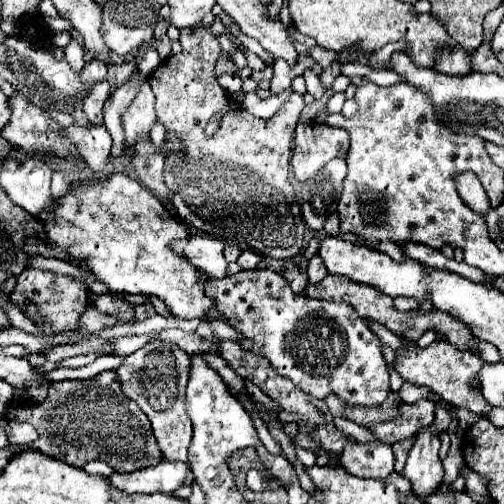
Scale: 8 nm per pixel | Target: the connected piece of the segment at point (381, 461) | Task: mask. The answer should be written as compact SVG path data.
M351 438L339 460L347 472L361 478L387 478L395 462L389 444L359 444Z

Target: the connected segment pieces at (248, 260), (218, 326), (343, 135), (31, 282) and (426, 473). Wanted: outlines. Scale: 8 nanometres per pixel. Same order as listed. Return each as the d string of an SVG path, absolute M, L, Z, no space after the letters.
M243 250L237 264L243 268L243 270L249 270L249 268L255 268L255 264L261 260L261 254L255 252L255 250Z
M221 320L212 321L211 329L213 335L220 340L232 340L238 343L242 341L242 338L236 332L234 332L229 324Z
M303 122L295 130L295 148L291 168L297 182L307 182L333 158L345 158L349 152L349 132L317 122Z
M27 268L21 276L17 276L17 286L9 298L21 310L25 308L27 300L33 300L41 318L47 318L55 330L73 330L73 326L77 324L77 318L81 316L81 310L85 310L85 298L89 298L89 290L83 282L79 282L75 278Z
M435 424L421 428L415 434L415 442L409 450L403 476L411 482L413 494L417 498L431 494L443 482L443 466L437 456L439 446L441 442L439 434L435 432Z

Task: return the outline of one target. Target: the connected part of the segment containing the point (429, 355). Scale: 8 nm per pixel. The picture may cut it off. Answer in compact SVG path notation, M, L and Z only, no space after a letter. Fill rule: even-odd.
M437 340L437 342L429 344L425 350L417 348L417 344L413 344L413 342L405 342L405 344L407 344L407 350L395 358L397 372L401 374L403 380L417 384L417 386L431 388L437 396L441 396L443 400L447 400L449 404L453 404L457 408L467 408L475 414L491 412L489 402L485 402L485 398L481 394L481 382L479 382L479 370L485 364L483 358L479 358L471 352L461 352L445 340ZM473 378L477 380L475 388L473 388Z

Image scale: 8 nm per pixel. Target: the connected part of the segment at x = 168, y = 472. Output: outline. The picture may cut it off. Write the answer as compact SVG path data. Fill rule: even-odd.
M159 462L153 468L135 470L131 474L111 474L113 486L119 490L125 490L129 494L133 492L175 492L177 488L185 486L185 480L189 476L189 464L183 462Z

